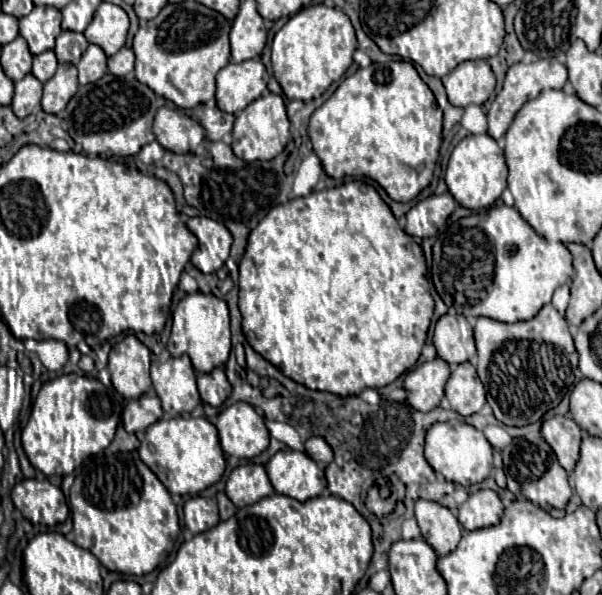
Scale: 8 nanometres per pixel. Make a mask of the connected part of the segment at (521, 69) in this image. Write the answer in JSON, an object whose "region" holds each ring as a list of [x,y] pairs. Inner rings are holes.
{"region":[[[541,58],[541,60],[529,62],[529,64],[525,64],[525,62],[513,64],[513,66],[507,70],[507,76],[505,76],[505,82],[503,82],[501,92],[497,94],[497,98],[493,100],[493,104],[491,104],[489,112],[487,112],[487,118],[489,118],[489,134],[491,134],[495,140],[499,140],[499,138],[505,134],[505,130],[509,128],[509,124],[513,122],[517,110],[519,110],[529,98],[535,98],[537,94],[541,94],[541,90],[545,90],[545,88],[549,88],[549,86],[555,88],[555,90],[559,90],[559,88],[565,86],[565,82],[567,82],[567,68],[565,68],[565,64],[561,64],[557,58]]]}

